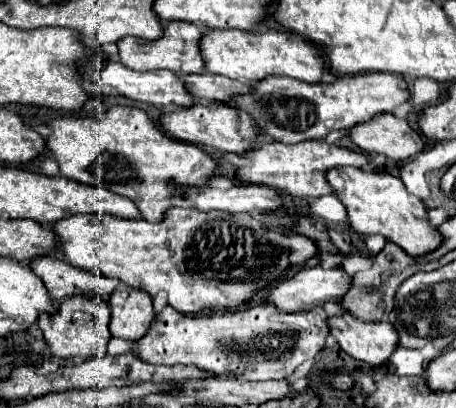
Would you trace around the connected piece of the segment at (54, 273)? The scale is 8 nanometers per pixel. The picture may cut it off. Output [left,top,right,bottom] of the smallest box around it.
[29,255,119,301]

